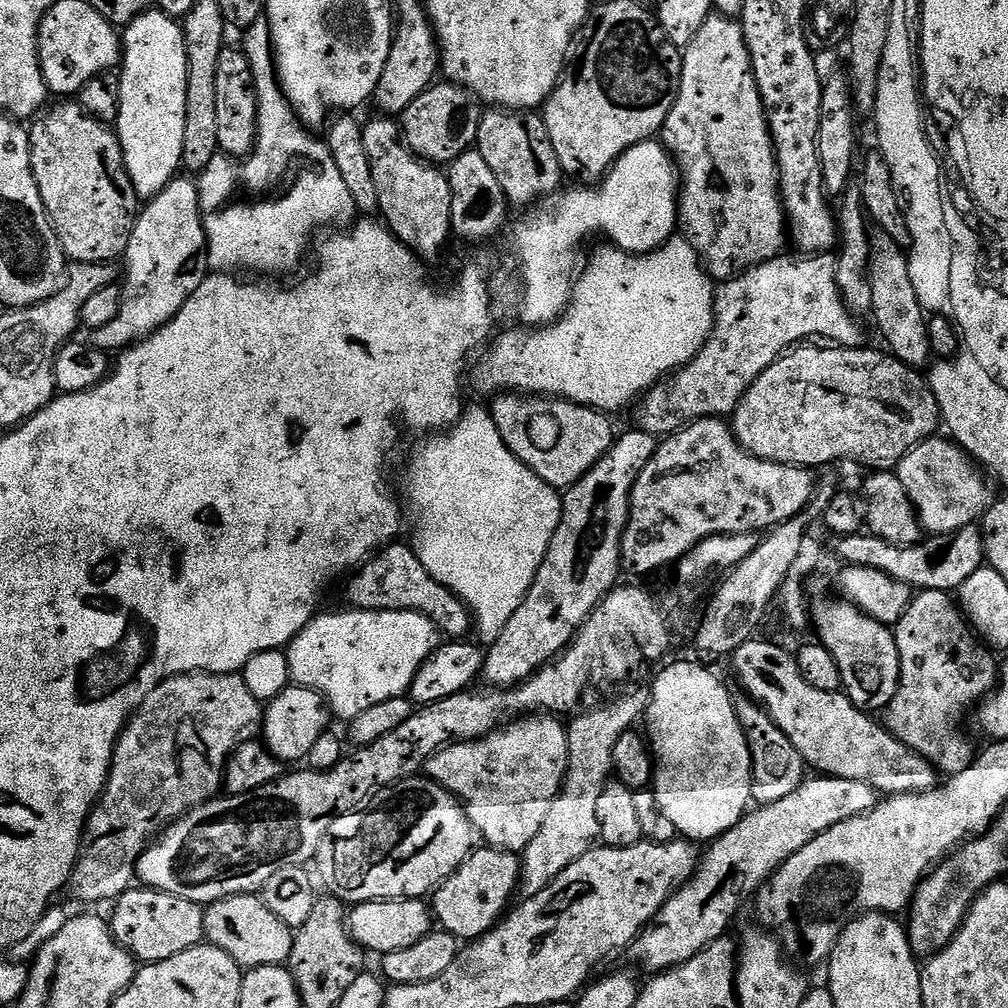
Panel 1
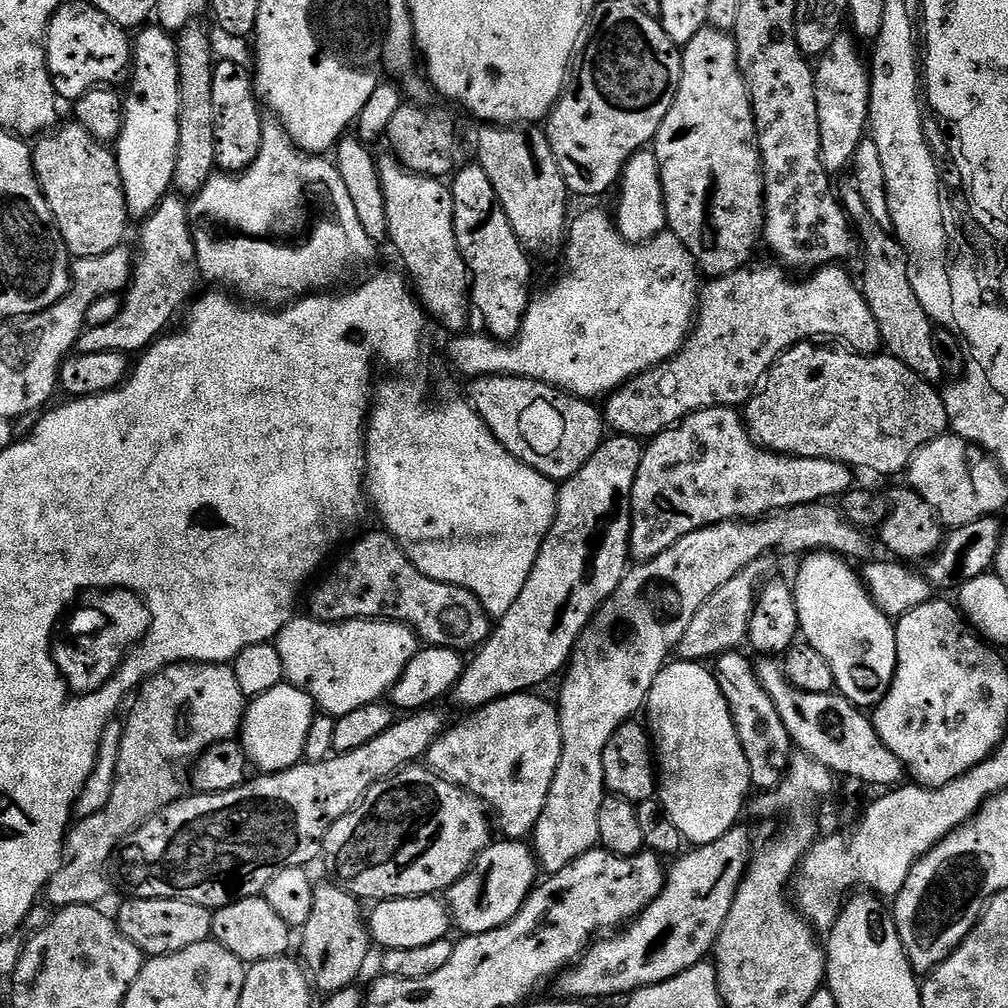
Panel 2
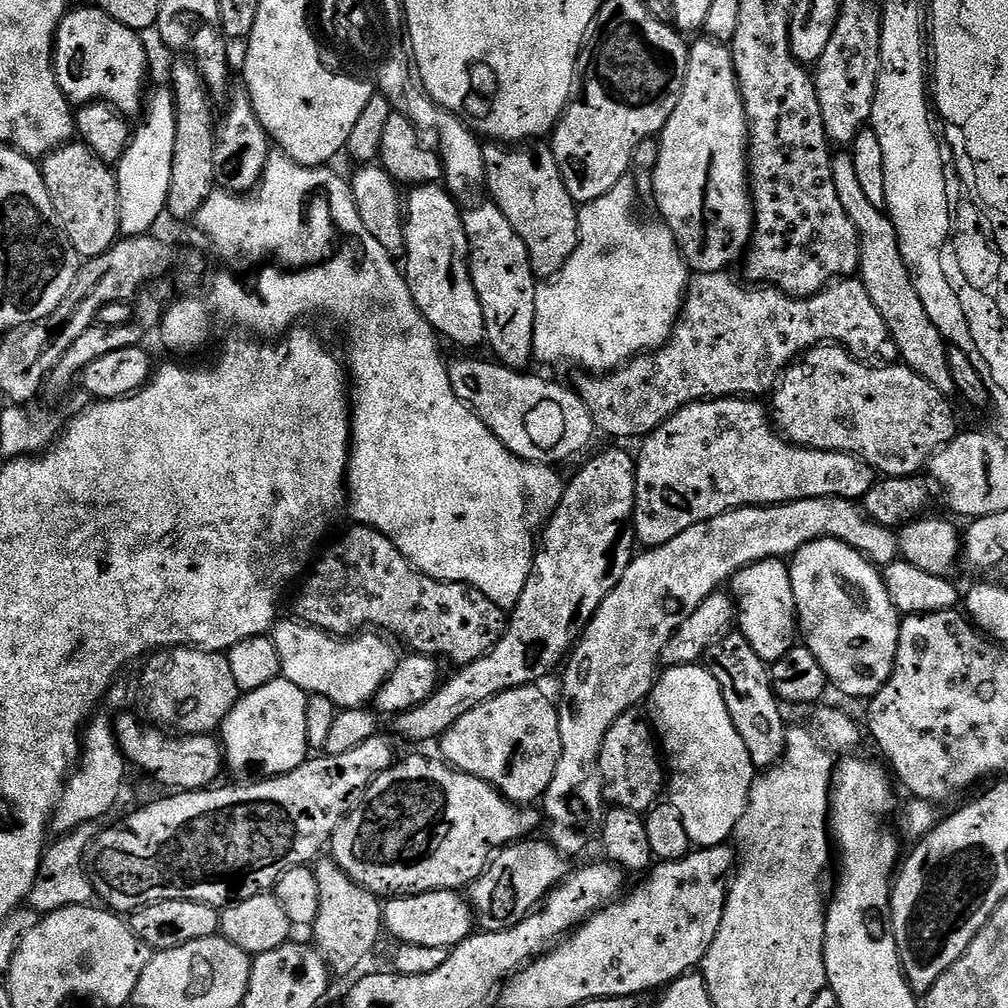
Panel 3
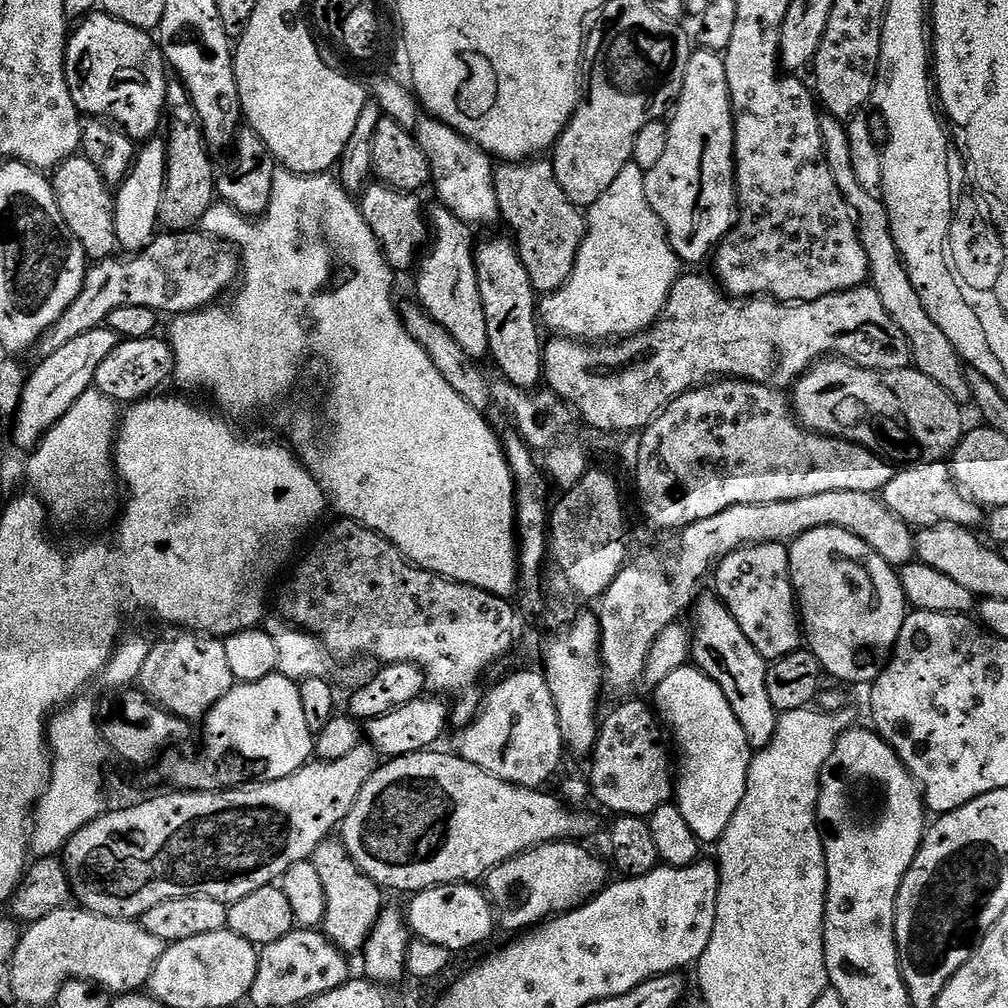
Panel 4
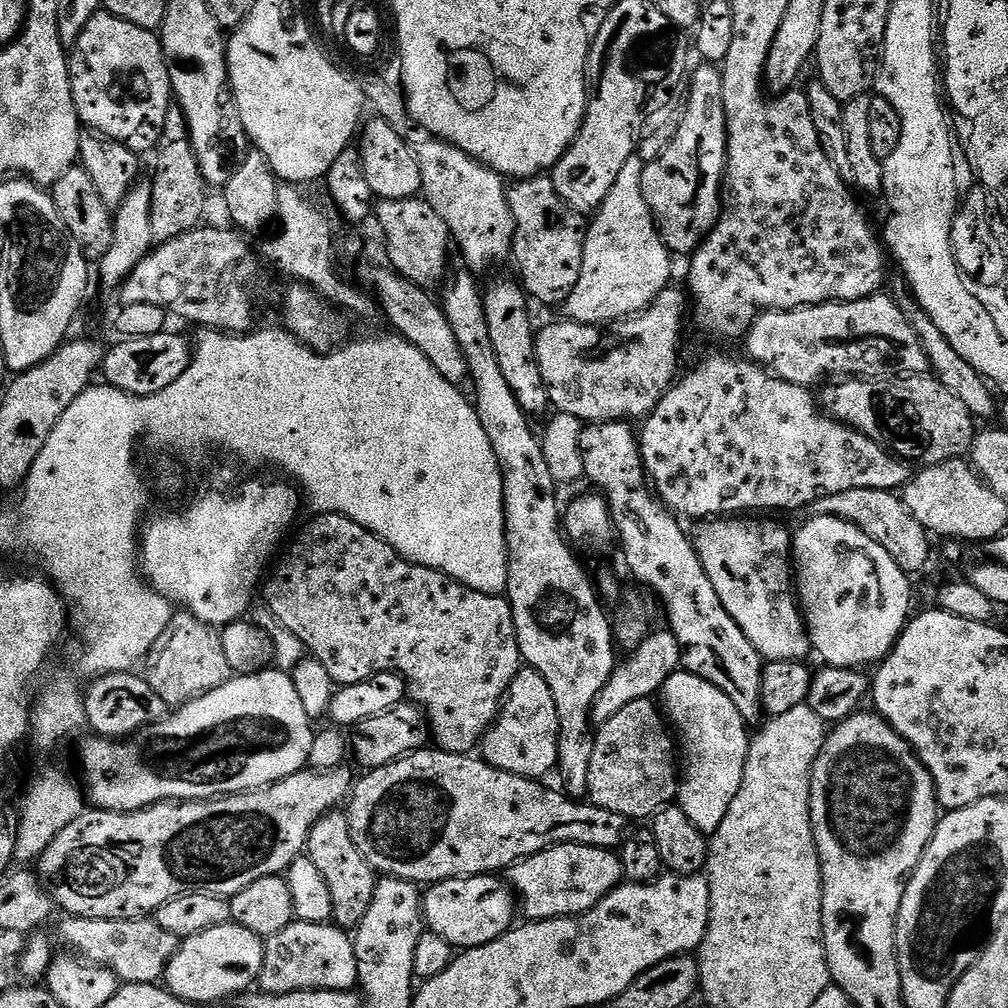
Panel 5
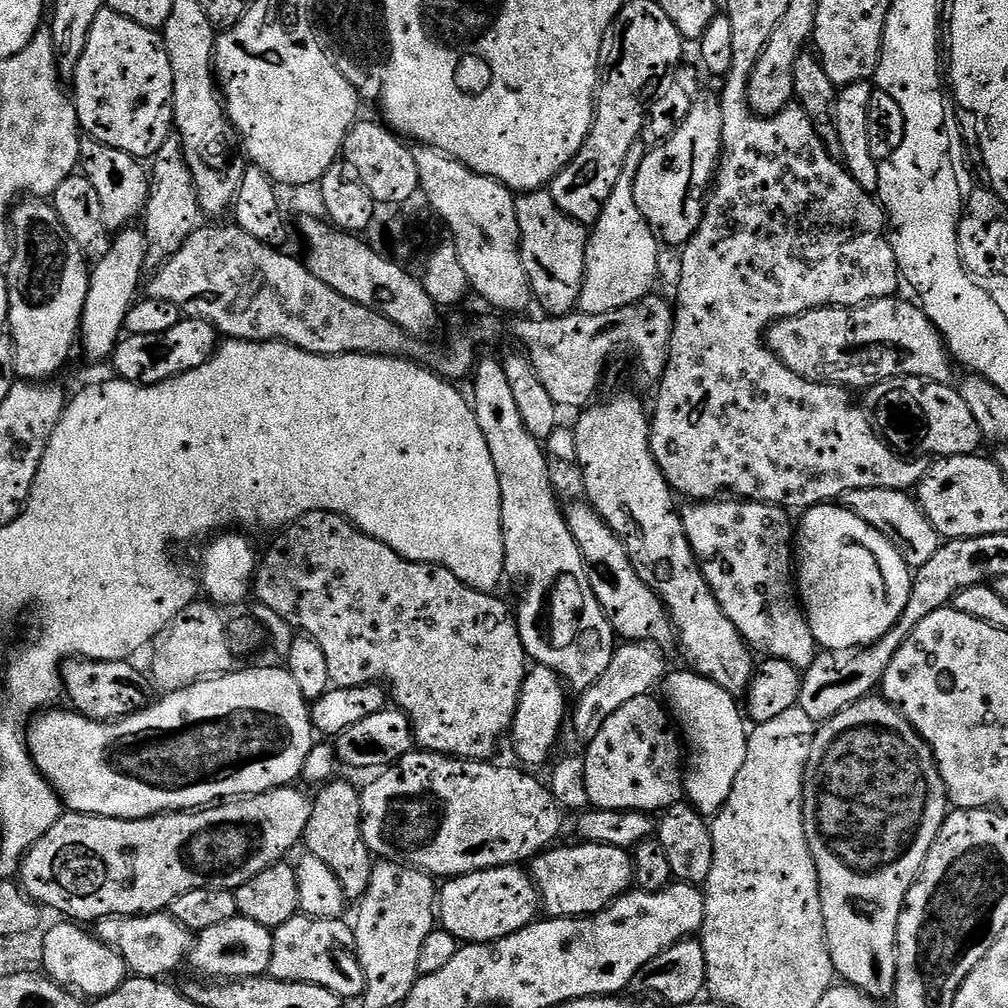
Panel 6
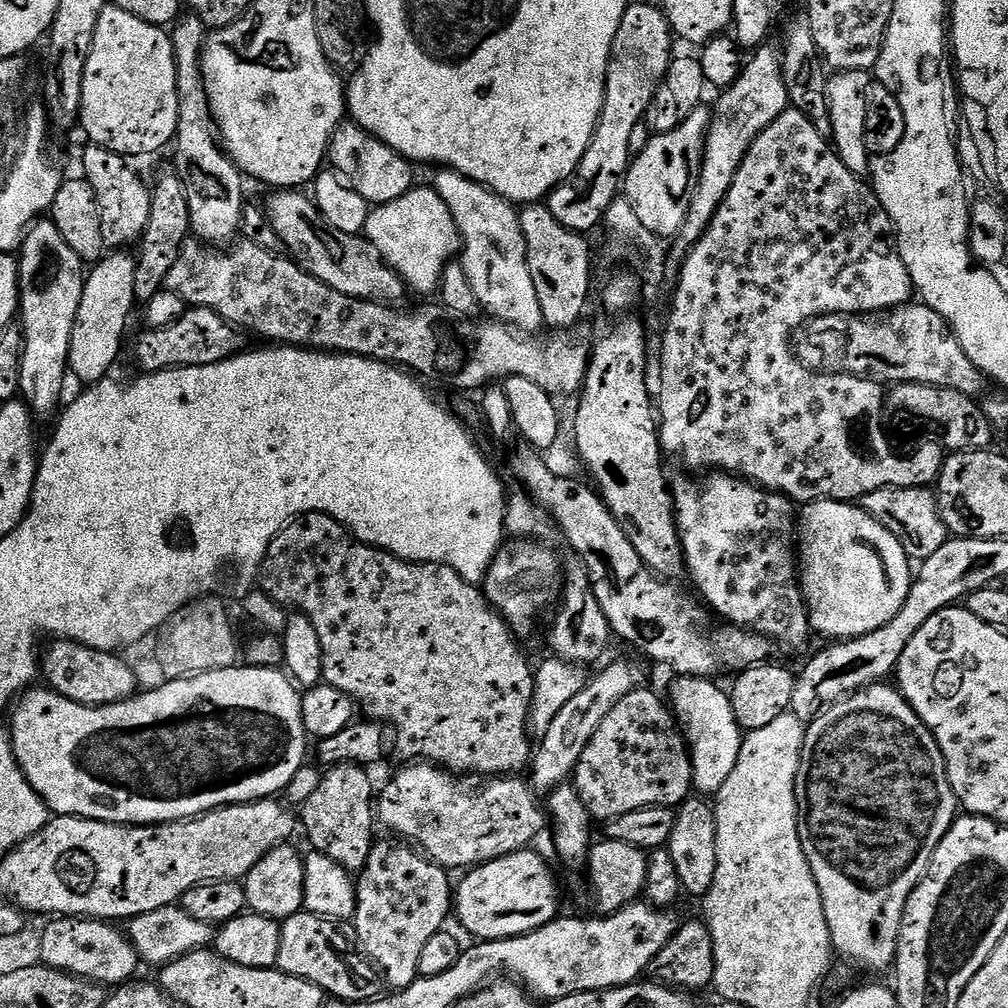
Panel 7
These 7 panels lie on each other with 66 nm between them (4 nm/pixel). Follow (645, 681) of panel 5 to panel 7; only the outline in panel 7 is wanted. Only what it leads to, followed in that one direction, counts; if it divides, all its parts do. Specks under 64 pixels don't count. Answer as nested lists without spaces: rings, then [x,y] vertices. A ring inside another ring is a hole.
[[[614,662],[589,679],[586,687],[575,698],[570,698],[562,711],[554,717],[550,730],[535,745],[534,755],[530,761],[530,783],[537,793],[549,794],[565,783],[575,773],[582,751],[590,742],[606,715],[626,696],[635,691],[641,683],[636,667],[628,662]]]

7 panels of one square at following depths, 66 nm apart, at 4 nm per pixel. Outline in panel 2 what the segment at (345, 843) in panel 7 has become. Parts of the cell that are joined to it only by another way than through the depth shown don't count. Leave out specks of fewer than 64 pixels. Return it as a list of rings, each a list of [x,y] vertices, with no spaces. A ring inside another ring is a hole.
[[[317,883],[313,887],[314,906],[310,906],[310,918],[306,918],[303,928],[299,929],[300,952],[302,963],[311,980],[313,989],[320,994],[331,994],[343,988],[353,987],[357,983],[360,971],[364,968],[364,963],[368,960],[368,955],[374,949],[372,933],[368,930],[366,912],[363,912],[361,901],[357,900],[340,887],[339,883],[332,884]]]

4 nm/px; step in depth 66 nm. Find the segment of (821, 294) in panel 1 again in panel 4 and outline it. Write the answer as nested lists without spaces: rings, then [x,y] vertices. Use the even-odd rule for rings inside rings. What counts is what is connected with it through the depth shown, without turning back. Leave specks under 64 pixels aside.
[[[696,270],[689,272],[692,272],[689,276],[688,273],[682,274],[674,282],[674,286],[670,290],[670,298],[659,318],[645,332],[640,332],[637,336],[629,336],[619,342],[604,342],[599,346],[592,342],[581,342],[567,338],[552,338],[552,341],[547,341],[544,344],[544,380],[547,387],[555,396],[564,399],[568,407],[578,413],[579,419],[581,416],[597,433],[639,433],[647,428],[666,406],[670,406],[670,402],[674,402],[679,396],[689,392],[691,388],[699,388],[717,378],[752,380],[756,384],[766,384],[784,390],[793,382],[799,380],[813,364],[825,358],[847,360],[849,364],[857,364],[860,368],[867,368],[874,372],[889,372],[890,370],[909,367],[912,364],[912,351],[908,345],[906,334],[902,334],[902,330],[898,330],[898,322],[894,322],[894,318],[890,318],[890,314],[886,314],[886,306],[882,306],[882,298],[878,298],[878,294],[870,286],[851,288],[845,292],[835,292],[826,298],[811,300],[809,304],[785,304],[771,298],[730,298],[727,292],[718,287],[717,281],[711,275],[708,275],[709,277],[699,276],[696,273],[699,271]]]

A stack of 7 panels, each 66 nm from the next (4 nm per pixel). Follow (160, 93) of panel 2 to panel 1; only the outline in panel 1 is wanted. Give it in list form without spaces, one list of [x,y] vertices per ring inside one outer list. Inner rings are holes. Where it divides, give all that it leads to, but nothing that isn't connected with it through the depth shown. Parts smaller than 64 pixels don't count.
[[[159,10],[144,12],[122,32],[120,112],[114,131],[120,137],[126,170],[137,197],[147,202],[159,194],[182,168],[182,137],[186,134],[188,59],[183,27]]]

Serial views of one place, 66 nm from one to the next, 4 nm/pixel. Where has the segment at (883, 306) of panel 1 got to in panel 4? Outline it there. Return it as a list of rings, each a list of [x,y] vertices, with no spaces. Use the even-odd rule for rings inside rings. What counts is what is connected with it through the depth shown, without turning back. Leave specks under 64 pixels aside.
[[[827,114],[821,115],[820,133],[826,154],[826,166],[830,166],[830,174],[834,174],[834,182],[838,182],[838,190],[842,190],[842,198],[846,198],[852,215],[856,217],[856,229],[860,235],[862,250],[866,250],[868,259],[870,287],[876,291],[878,298],[882,298],[882,306],[886,306],[886,314],[890,314],[890,318],[898,322],[898,330],[906,334],[912,351],[912,364],[917,372],[926,374],[926,378],[931,378],[933,382],[938,382],[938,386],[942,386],[942,390],[946,390],[946,394],[950,394],[950,398],[954,398],[957,404],[971,405],[972,395],[964,373],[966,365],[956,353],[950,338],[946,338],[946,334],[938,330],[934,318],[926,314],[926,306],[922,306],[922,298],[918,298],[918,290],[914,290],[914,282],[910,282],[910,274],[892,237],[890,218],[883,199],[868,193],[858,183],[858,178],[854,174],[854,161],[850,154],[850,138],[845,121]]]

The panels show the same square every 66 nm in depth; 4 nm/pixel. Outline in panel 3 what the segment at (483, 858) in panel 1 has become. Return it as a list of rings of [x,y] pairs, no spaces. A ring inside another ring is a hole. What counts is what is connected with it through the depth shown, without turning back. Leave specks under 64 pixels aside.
[[[525,838],[501,848],[488,862],[480,878],[470,885],[474,920],[483,931],[501,932],[518,926],[570,871],[569,861],[547,839]]]

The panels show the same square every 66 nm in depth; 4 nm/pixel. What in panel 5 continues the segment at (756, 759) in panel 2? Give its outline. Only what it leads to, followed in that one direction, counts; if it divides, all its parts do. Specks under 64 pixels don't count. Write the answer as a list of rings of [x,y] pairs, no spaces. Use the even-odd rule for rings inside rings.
[[[612,420],[609,424],[588,424],[580,433],[584,476],[587,482],[589,480],[593,484],[591,487],[598,490],[608,503],[615,535],[618,537],[619,546],[621,544],[624,547],[624,560],[628,563],[633,578],[638,583],[645,584],[649,588],[647,589],[649,593],[656,592],[657,598],[664,603],[664,608],[668,611],[666,624],[680,647],[683,671],[692,672],[718,686],[718,690],[722,690],[722,694],[726,694],[726,698],[734,702],[734,707],[738,709],[738,714],[742,714],[745,724],[759,725],[760,716],[762,717],[764,712],[760,699],[765,661],[758,654],[758,650],[754,650],[750,638],[742,634],[738,622],[734,622],[734,618],[726,614],[726,606],[722,606],[722,601],[718,599],[718,593],[714,591],[710,578],[706,578],[706,570],[702,570],[702,562],[696,553],[695,543],[684,533],[684,528],[680,525],[683,523],[668,511],[665,504],[660,501],[660,497],[650,487],[648,474],[644,471],[640,442],[634,428],[632,432],[632,428],[631,423],[619,420]]]

